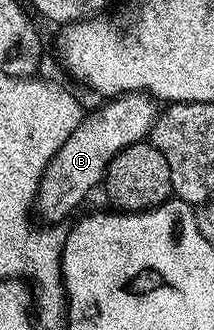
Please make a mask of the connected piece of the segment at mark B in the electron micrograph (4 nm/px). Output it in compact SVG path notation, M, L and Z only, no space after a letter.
M135 93L133 95L116 95L105 100L103 107L98 107L94 112L83 114L80 125L76 125L76 129L72 133L72 137L68 137L68 141L64 141L64 145L60 145L60 149L56 149L56 153L52 157L50 164L44 169L42 179L38 183L38 198L36 200L36 211L47 219L47 224L54 225L57 219L62 219L65 215L70 214L76 207L80 206L86 199L86 194L93 189L94 186L101 184L106 178L106 166L117 157L124 149L128 149L132 145L143 142L149 136L150 131L154 128L156 120L160 115L160 107L151 96L145 93Z

